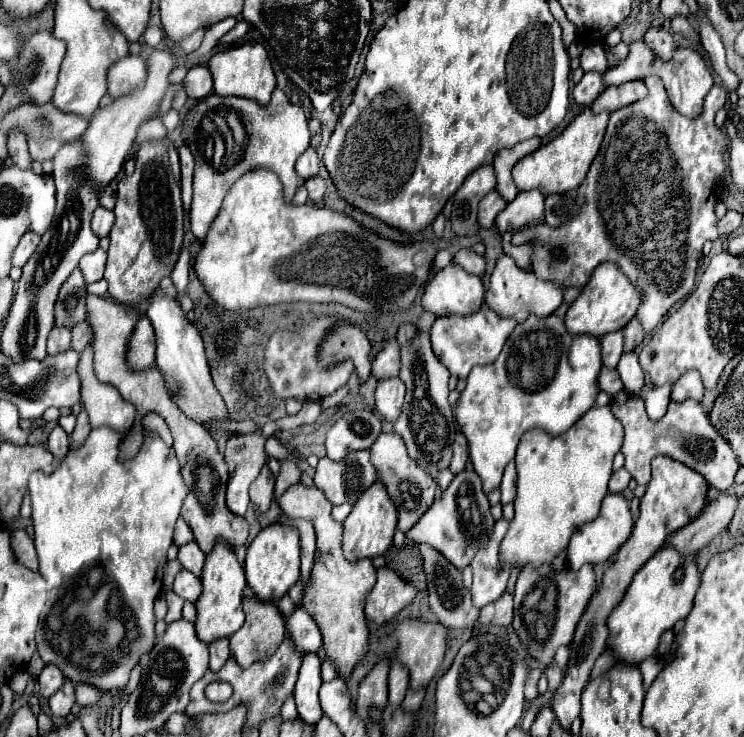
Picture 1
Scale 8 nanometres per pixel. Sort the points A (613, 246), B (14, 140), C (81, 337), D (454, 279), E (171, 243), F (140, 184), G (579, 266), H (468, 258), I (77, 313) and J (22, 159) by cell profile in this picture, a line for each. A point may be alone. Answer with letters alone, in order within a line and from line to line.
A G
B J
C
D
E F
H
I

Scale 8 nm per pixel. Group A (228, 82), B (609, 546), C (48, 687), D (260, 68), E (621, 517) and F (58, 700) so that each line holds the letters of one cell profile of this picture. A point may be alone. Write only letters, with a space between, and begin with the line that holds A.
A D
B E
C
F

